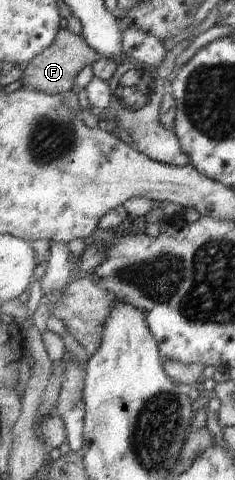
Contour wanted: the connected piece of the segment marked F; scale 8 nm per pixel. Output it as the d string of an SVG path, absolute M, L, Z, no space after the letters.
M67 28L58 31L55 41L24 67L20 89L35 90L47 95L64 94L72 89L78 73L86 65L92 65L101 57L81 36L71 33Z

